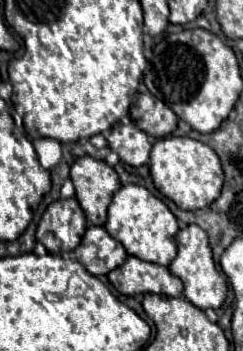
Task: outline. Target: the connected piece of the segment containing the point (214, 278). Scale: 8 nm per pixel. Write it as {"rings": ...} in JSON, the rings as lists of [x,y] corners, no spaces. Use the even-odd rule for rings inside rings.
{"rings":[[[189,224],[177,232],[177,256],[169,264],[169,272],[175,274],[177,278],[181,278],[181,282],[185,286],[183,294],[193,306],[197,306],[201,310],[207,310],[207,308],[217,310],[223,304],[225,294],[227,294],[227,282],[215,268],[205,230],[199,228],[197,224]]]}

